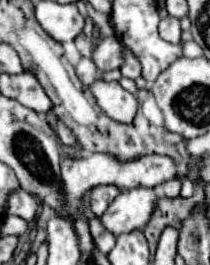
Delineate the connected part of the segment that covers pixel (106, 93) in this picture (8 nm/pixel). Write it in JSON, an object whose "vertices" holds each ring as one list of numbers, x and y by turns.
{"vertices":[[96,80,92,84,92,94,94,94,98,106,112,120,116,120,120,124,130,124,134,120,136,110,138,110,138,102,118,82,102,82,102,80]]}

